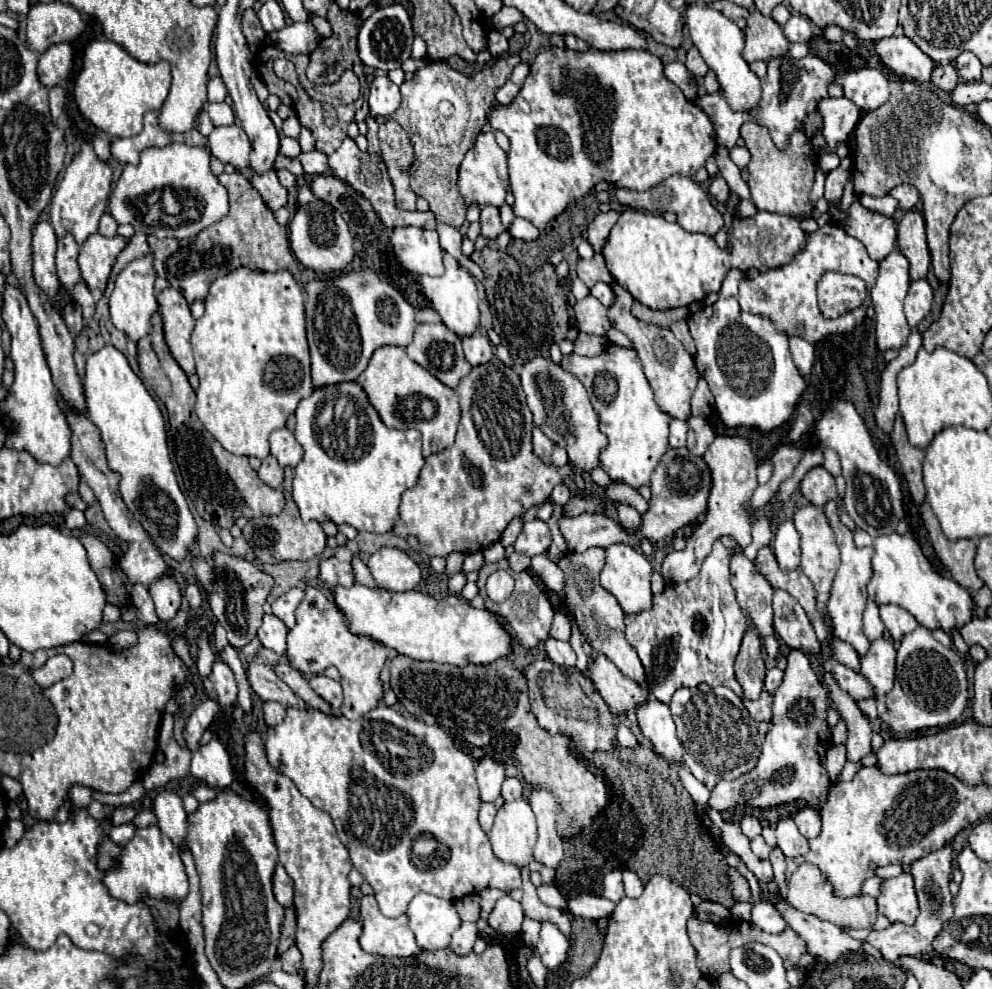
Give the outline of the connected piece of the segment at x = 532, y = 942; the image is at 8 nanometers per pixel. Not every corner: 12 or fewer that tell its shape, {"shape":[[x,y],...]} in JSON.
{"shape":[[524,918],[520,936],[528,948],[536,946],[540,922]]}

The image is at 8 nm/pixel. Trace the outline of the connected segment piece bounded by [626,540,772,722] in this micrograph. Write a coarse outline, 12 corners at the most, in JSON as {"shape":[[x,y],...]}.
{"shape":[[714,542],[696,578],[626,616],[648,690],[728,686],[756,722],[734,660],[746,628],[730,552]]}

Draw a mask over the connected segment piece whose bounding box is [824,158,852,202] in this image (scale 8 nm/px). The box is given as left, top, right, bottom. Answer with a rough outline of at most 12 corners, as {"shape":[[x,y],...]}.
{"shape":[[846,158],[826,176],[824,198],[836,202],[850,178],[852,160]]}

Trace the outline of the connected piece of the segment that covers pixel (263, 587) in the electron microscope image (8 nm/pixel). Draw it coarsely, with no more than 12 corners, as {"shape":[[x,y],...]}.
{"shape":[[214,556],[208,596],[228,642],[242,648],[262,624],[274,580],[252,562]]}

